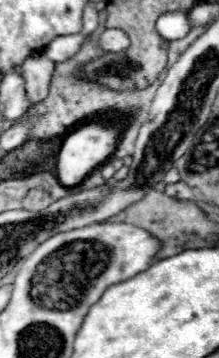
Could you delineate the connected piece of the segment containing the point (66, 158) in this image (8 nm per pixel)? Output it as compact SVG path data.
M88 122L84 126L80 126L78 130L74 130L72 134L66 136L66 140L62 142L62 148L58 152L58 180L62 182L62 186L76 186L80 184L94 168L98 168L100 164L104 164L116 150L120 132L124 130L122 124L112 124L112 122Z

